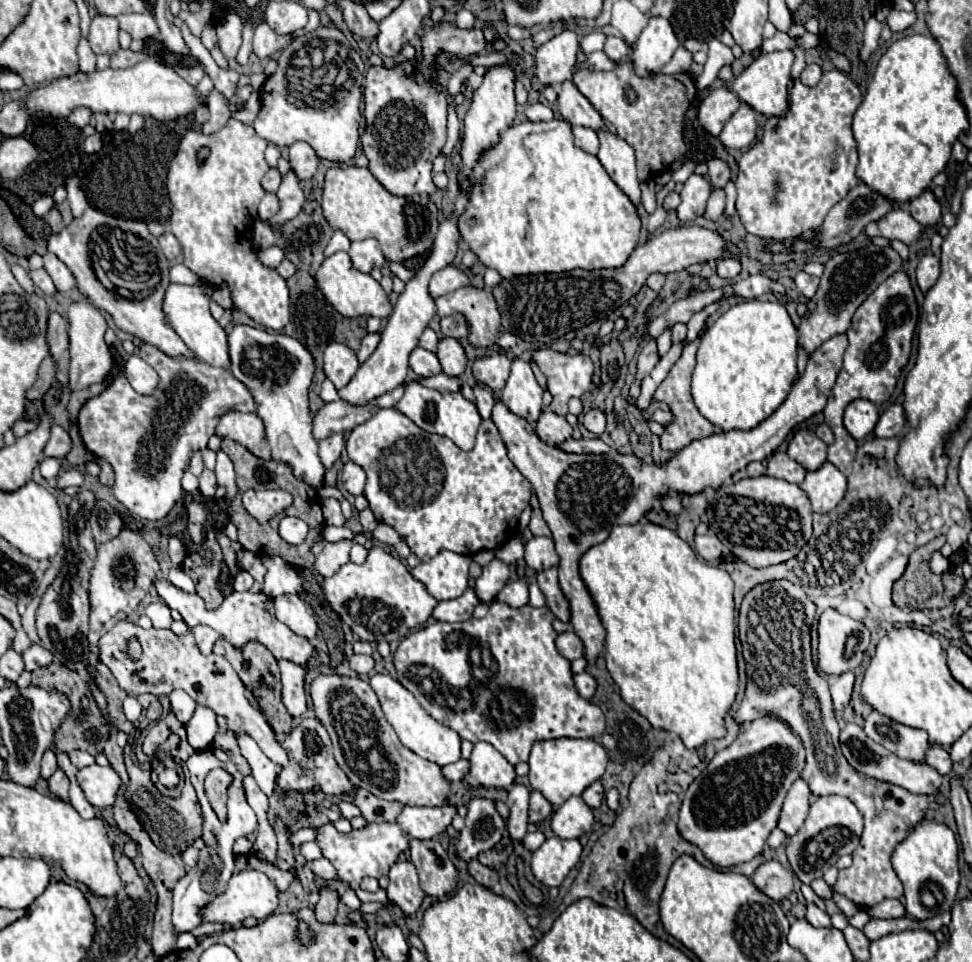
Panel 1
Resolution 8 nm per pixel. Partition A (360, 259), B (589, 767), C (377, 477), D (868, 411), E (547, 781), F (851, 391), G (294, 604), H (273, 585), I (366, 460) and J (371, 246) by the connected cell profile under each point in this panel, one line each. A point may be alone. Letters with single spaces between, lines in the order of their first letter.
A J
B E
C I
D
F
G
H

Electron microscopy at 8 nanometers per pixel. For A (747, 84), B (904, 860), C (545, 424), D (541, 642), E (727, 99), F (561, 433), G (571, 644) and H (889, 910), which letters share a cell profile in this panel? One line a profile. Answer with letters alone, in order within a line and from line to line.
A
B
C F
D
E
G
H

